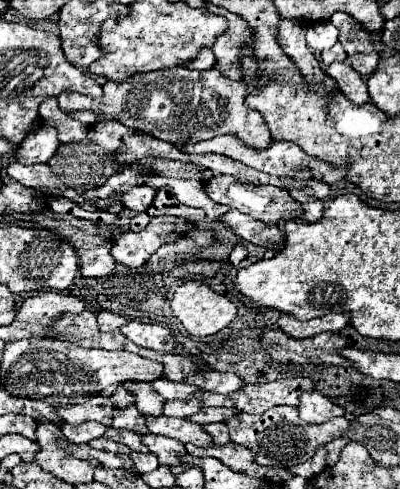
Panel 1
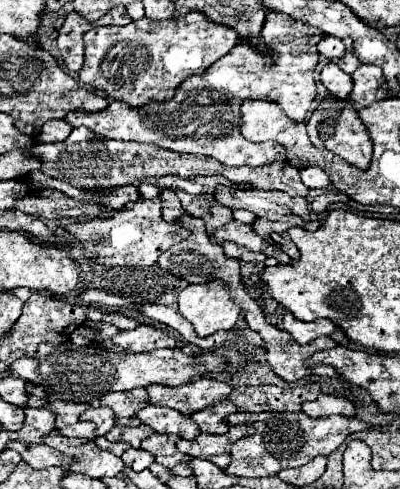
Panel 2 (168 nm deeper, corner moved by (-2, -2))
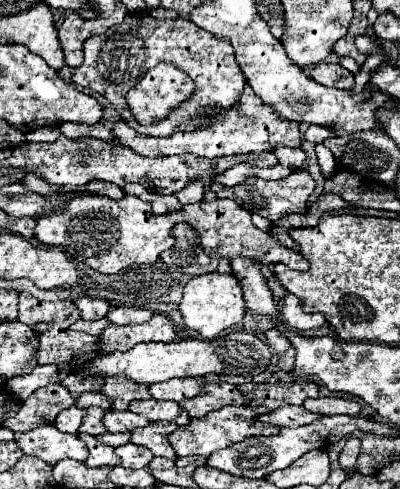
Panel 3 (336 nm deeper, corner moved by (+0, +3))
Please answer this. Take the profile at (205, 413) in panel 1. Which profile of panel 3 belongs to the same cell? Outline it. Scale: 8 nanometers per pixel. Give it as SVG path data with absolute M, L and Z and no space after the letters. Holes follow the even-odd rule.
M281 406L271 414L259 416L259 420L275 424L275 426L289 426L289 428L297 428L303 424L309 424L313 420L321 418L319 414L311 414L307 412L303 406Z

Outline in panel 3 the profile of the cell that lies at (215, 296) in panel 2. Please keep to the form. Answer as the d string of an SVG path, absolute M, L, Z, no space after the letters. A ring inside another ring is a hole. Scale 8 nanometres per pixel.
M233 274L195 276L183 288L183 300L179 304L179 312L181 312L187 328L197 330L201 334L201 338L205 338L205 340L211 340L243 318L245 300L243 300L241 286Z

